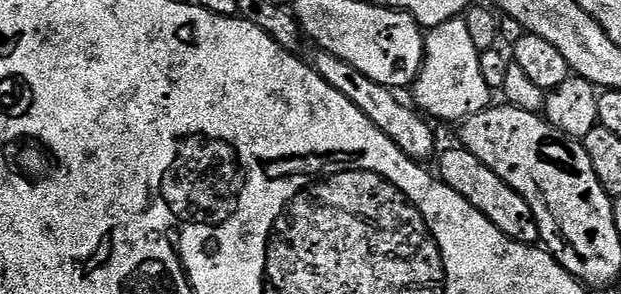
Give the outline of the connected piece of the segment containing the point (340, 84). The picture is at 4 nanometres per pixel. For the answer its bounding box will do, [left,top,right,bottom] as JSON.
[313,50,437,160]

